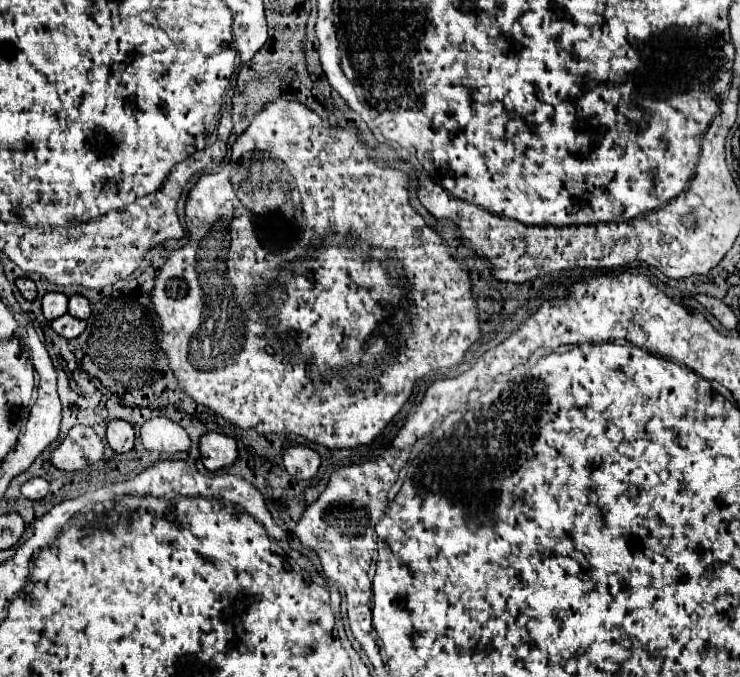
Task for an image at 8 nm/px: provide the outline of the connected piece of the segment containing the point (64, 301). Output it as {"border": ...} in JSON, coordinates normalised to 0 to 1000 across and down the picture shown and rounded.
{"border":[[[62,433],[57,442],[57,459],[65,474],[92,462],[92,439],[86,433]]]}

